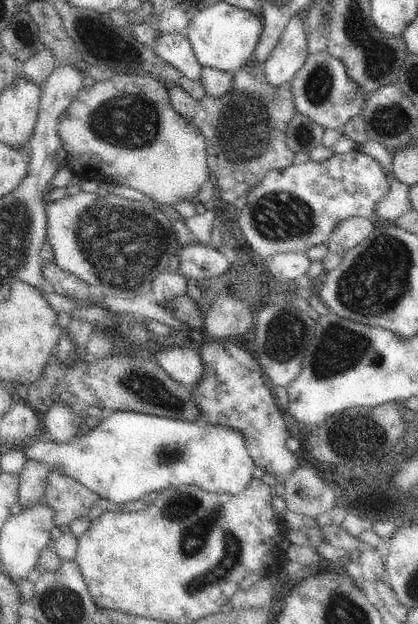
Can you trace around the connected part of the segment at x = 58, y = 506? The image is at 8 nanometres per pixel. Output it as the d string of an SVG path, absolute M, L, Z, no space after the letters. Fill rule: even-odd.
M50 471L48 474L48 483L42 502L54 510L54 523L57 527L63 526L63 524L69 525L81 516L89 516L91 508L95 508L99 501L98 494L91 492L76 480L70 479L60 472Z

